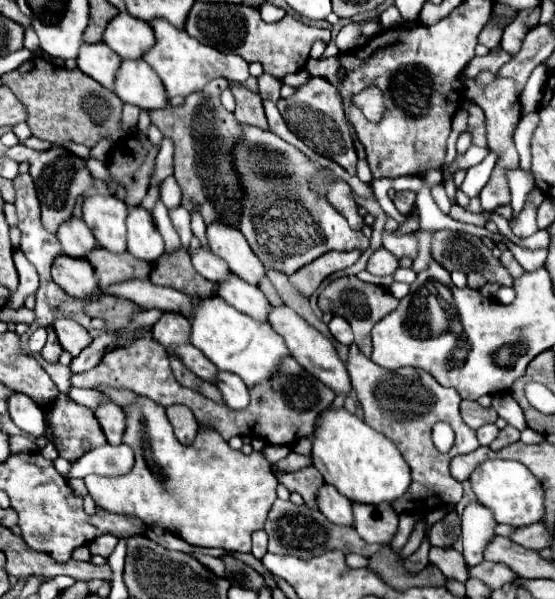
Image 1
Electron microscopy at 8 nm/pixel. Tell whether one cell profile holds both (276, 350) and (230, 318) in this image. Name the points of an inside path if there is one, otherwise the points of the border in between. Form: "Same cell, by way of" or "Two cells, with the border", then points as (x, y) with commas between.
Same cell, by way of (251, 330)

